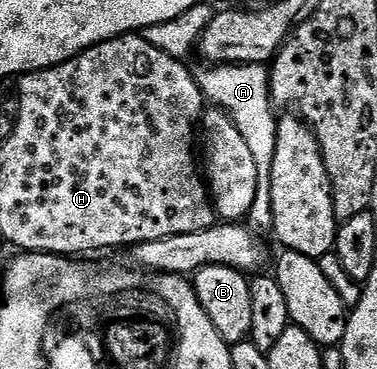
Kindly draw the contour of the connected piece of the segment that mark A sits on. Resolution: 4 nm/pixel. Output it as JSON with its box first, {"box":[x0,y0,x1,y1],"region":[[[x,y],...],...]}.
{"box":[199,64,279,230],"region":[[[219,64],[216,66],[205,66],[202,67],[202,69],[202,72],[199,72],[199,83],[201,85],[202,94],[205,95],[206,101],[208,101],[212,107],[220,108],[221,111],[226,112],[227,115],[229,115],[231,122],[235,122],[235,126],[239,130],[239,134],[243,134],[243,139],[247,141],[247,147],[251,149],[251,155],[255,158],[255,170],[259,170],[259,182],[257,183],[257,189],[255,190],[255,202],[249,211],[249,215],[247,217],[248,223],[257,230],[262,230],[261,228],[265,228],[265,230],[272,229],[273,211],[271,210],[271,162],[275,162],[275,138],[277,137],[277,122],[279,116],[278,113],[273,113],[273,111],[275,111],[275,105],[269,91],[269,68],[263,64]]]}

